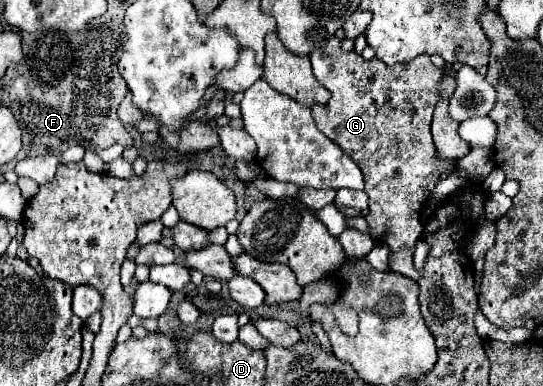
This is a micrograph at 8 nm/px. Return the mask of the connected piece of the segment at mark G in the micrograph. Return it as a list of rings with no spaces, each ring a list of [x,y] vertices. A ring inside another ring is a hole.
[[[332,36],[322,50],[312,52],[310,62],[318,82],[332,92],[328,104],[312,106],[312,116],[318,124],[318,130],[324,132],[332,142],[336,142],[346,154],[350,154],[364,172],[366,192],[370,196],[370,214],[366,216],[366,222],[372,230],[372,236],[376,238],[376,242],[386,244],[390,248],[390,254],[402,248],[414,250],[424,228],[420,210],[426,206],[426,200],[434,186],[440,180],[448,178],[458,166],[458,160],[438,160],[436,146],[430,134],[432,112],[440,96],[438,88],[446,72],[436,68],[428,54],[394,66],[386,66],[378,58],[364,60],[354,50],[344,52],[336,36]]]

